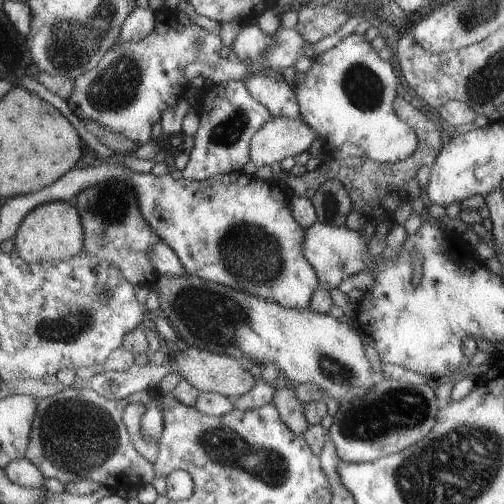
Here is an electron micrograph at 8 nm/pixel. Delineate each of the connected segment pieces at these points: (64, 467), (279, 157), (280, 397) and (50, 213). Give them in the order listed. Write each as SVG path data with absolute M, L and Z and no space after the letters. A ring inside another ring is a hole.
M71 386L55 395L41 399L39 400L39 412L34 421L34 430L30 435L26 458L42 471L44 478L57 479L63 485L88 479L98 483L100 487L109 488L115 493L125 494L127 490L139 490L145 484L153 484L156 478L154 463L149 462L145 456L141 456L135 450L124 422L124 413L132 403L142 403L146 407L146 415L142 421L144 436L147 440L158 442L165 429L165 420L160 398L155 395L157 393L158 391L148 389L125 399L107 399L91 388Z
M287 116L274 117L268 124L265 124L250 145L250 160L257 168L264 165L273 164L273 162L283 162L288 157L297 156L308 151L315 140L320 140L318 133L307 122L300 118L292 118Z
M278 390L272 404L278 409L282 422L295 434L302 436L310 428L304 414L304 404L296 396L296 390Z
M54 201L39 206L27 216L18 229L15 238L15 252L30 264L65 261L84 253L85 233L82 214L75 203Z

